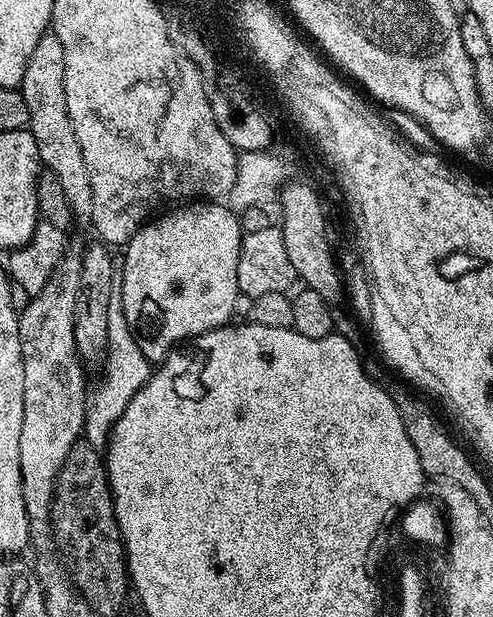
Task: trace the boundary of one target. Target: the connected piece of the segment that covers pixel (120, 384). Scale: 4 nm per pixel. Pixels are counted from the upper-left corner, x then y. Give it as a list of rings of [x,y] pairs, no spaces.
[[[120,272],[114,276],[114,290],[110,292],[110,312],[106,312],[106,336],[108,350],[102,354],[104,360],[104,375],[96,386],[96,391],[87,395],[87,410],[85,412],[83,441],[88,442],[95,450],[104,452],[108,448],[108,437],[112,435],[114,424],[122,412],[126,412],[126,404],[139,390],[146,385],[152,375],[153,363],[148,360],[140,347],[136,331],[123,312],[123,296],[120,289],[123,276]]]

